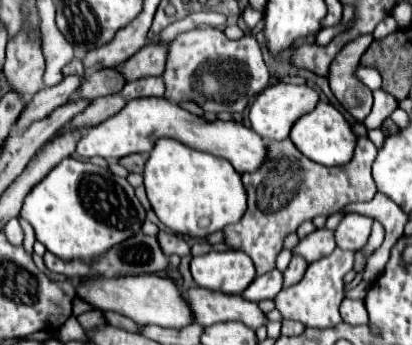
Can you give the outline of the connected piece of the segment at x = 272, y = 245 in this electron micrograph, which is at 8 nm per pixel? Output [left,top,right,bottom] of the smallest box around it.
[225,137,377,275]

